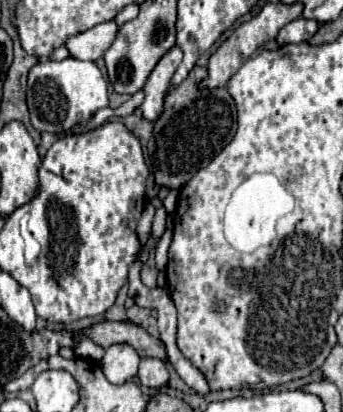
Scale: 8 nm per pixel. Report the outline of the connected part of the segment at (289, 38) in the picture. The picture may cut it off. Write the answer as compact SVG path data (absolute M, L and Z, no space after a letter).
M297 18L293 22L289 22L277 36L279 44L289 44L289 42L307 42L315 30L319 28L319 24L315 20L307 20L307 18Z

